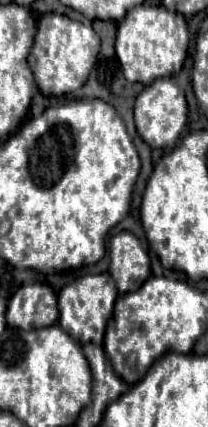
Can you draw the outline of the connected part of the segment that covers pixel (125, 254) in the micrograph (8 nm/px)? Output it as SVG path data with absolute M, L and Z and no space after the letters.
M119 232L111 238L109 256L109 274L113 276L116 289L121 294L137 290L151 276L149 256L141 248L137 236L131 232Z

